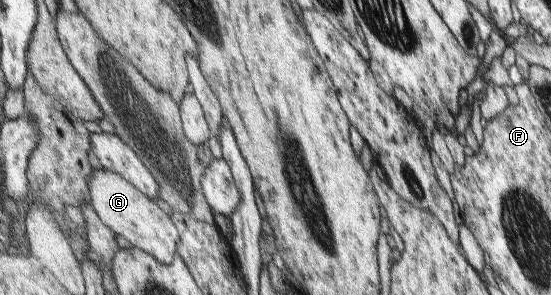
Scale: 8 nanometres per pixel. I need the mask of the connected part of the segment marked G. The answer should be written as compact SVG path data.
M107 169L95 170L89 181L93 212L116 235L124 237L130 245L153 255L159 262L170 265L178 256L181 234L170 215L160 210L148 196L144 195L128 179Z

